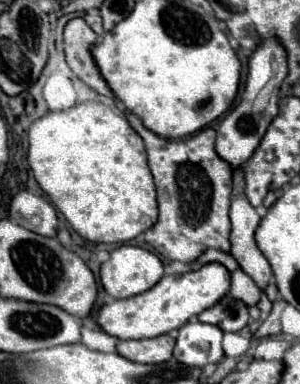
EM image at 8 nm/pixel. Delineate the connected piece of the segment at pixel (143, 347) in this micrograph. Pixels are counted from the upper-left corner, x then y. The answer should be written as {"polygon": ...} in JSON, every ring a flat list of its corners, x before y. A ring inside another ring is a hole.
{"polygon":[[160,335,152,339,128,339,118,341,118,353,136,363,166,363,174,351,174,339,170,335]]}

